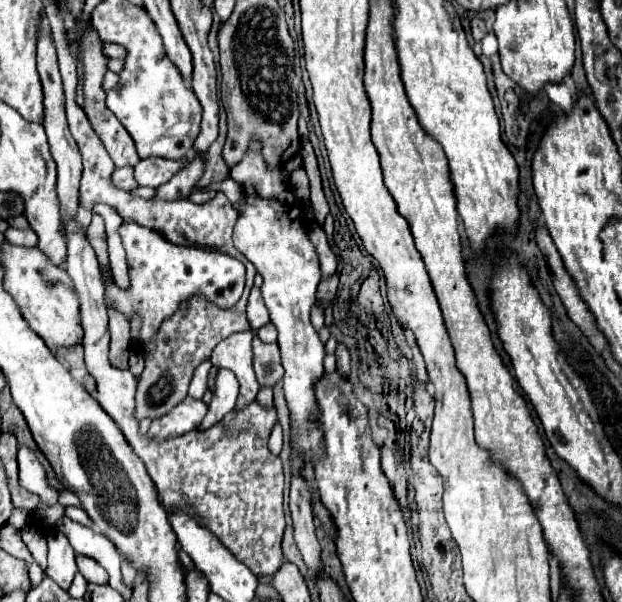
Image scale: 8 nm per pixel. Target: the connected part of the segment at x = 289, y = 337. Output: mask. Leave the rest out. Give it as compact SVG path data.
M250 141L246 155L240 163L230 169L230 177L242 187L244 199L234 207L238 211L238 223L234 227L234 247L244 253L244 257L262 275L262 297L270 311L270 321L278 329L278 347L284 365L284 393L290 407L290 417L296 427L298 447L306 453L306 467L302 475L308 483L314 483L312 453L322 449L320 423L312 421L316 417L314 383L324 373L324 343L318 339L310 323L310 309L316 303L316 287L320 283L320 263L316 249L302 225L300 205L296 205L296 195L288 185L288 171L284 167L270 167L260 153L260 143Z

